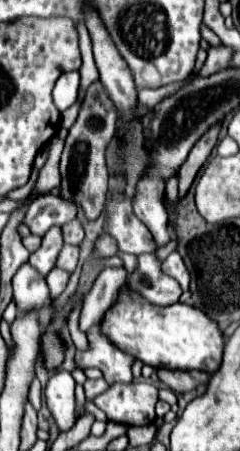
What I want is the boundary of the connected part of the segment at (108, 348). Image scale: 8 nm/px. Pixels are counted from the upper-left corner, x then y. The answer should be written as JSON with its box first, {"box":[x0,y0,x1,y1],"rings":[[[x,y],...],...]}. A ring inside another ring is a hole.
{"box":[75,325,133,385],"rings":[[[95,325],[87,331],[91,349],[89,351],[77,351],[75,361],[81,369],[97,367],[103,371],[103,377],[109,385],[113,383],[131,383],[131,363],[133,357],[129,353],[123,353],[113,345],[103,333],[101,327]]]}

